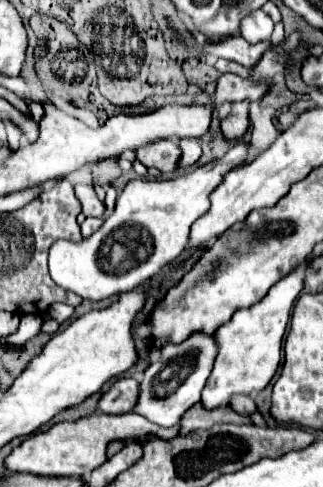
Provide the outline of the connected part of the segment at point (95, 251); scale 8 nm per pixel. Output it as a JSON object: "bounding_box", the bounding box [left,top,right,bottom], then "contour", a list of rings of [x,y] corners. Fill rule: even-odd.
{"bounding_box":[48,144,246,300],"contour":[[[236,144],[220,160],[208,162],[190,174],[172,180],[130,180],[118,196],[114,212],[92,236],[80,242],[54,242],[48,258],[52,280],[84,300],[104,300],[150,282],[186,250],[192,224],[208,210],[208,194],[222,182],[224,174],[240,166],[244,158],[246,144]],[[124,224],[126,238],[120,236]]]}

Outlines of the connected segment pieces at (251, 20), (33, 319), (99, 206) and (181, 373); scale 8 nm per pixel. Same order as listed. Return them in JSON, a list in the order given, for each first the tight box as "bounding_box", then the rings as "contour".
[{"bounding_box":[242,10,274,44],"contour":[[[258,10],[256,14],[250,14],[248,18],[242,20],[242,36],[250,44],[258,44],[258,42],[270,40],[272,30],[274,30],[274,22],[262,10]]]},{"bounding_box":[6,313,43,345],"contour":[[[30,313],[21,316],[20,324],[16,332],[6,338],[6,342],[14,345],[23,345],[40,332],[43,323],[40,314]]]},{"bounding_box":[76,184,106,216],"contour":[[[76,184],[76,196],[82,204],[82,212],[86,216],[104,216],[106,214],[106,208],[104,204],[98,200],[92,184]]]},{"bounding_box":[134,334,216,428],"contour":[[[192,334],[182,344],[166,344],[160,348],[160,356],[150,362],[150,366],[144,370],[144,376],[140,380],[140,396],[138,404],[134,406],[136,414],[142,414],[146,420],[170,428],[176,426],[182,418],[182,414],[200,402],[200,392],[210,376],[212,364],[216,358],[216,342],[214,336],[206,334]]]}]

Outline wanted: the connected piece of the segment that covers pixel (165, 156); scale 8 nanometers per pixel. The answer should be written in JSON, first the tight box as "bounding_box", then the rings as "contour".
{"bounding_box":[134,140,180,172],"contour":[[[168,140],[152,142],[150,146],[142,146],[142,150],[134,150],[136,160],[140,160],[144,166],[156,166],[162,172],[176,170],[176,162],[180,158],[180,148],[174,146]]]}

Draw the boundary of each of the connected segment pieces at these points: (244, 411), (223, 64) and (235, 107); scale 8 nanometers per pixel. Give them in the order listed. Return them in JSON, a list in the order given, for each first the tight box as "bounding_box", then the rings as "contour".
[{"bounding_box":[230,396,256,416],"contour":[[[234,396],[230,408],[236,410],[238,414],[242,414],[242,416],[250,416],[250,414],[256,412],[256,404],[250,396]]]},{"bounding_box":[216,60,250,78],"contour":[[[218,60],[216,62],[216,70],[222,72],[222,74],[238,74],[240,78],[246,78],[246,74],[250,72],[248,68],[236,64],[236,62],[230,62],[230,60]]]},{"bounding_box":[222,102,250,138],"contour":[[[232,102],[232,112],[228,118],[222,120],[222,134],[224,138],[238,138],[244,136],[250,122],[248,122],[250,102]]]}]

